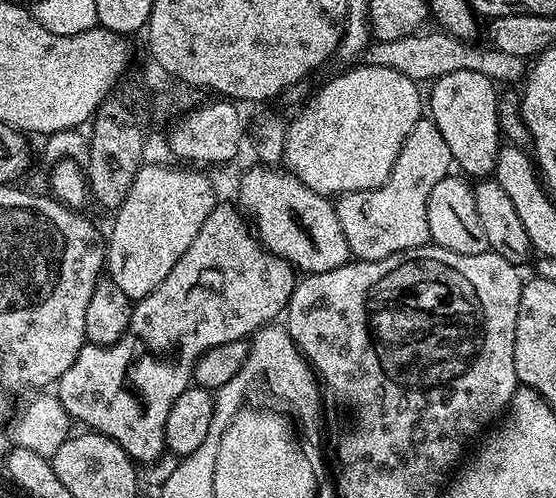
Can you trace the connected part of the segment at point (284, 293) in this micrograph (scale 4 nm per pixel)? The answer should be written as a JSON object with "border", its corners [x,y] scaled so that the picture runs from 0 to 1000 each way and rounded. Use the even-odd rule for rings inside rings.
{"border":[[[388,408],[387,420],[376,430],[376,438],[369,438],[362,462],[354,462],[354,478],[347,478],[340,502],[333,502],[333,510],[326,510],[326,518],[318,518],[318,534],[311,534],[311,542],[304,542],[304,550],[297,550],[297,566],[290,566],[290,574],[282,574],[282,582],[275,582],[264,596],[248,604],[237,616],[236,645],[225,663],[225,671],[218,671],[212,687],[189,693],[151,689],[147,703],[138,711],[138,719],[131,719],[131,735],[124,735],[124,743],[117,743],[117,751],[110,751],[110,759],[103,765],[103,793],[129,845],[142,849],[144,843],[151,851],[147,855],[151,861],[180,867],[183,876],[194,876],[196,882],[207,884],[210,896],[218,896],[218,904],[225,904],[225,912],[232,912],[237,924],[252,934],[255,930],[277,934],[295,914],[300,896],[297,888],[297,847],[304,841],[304,823],[311,823],[311,807],[318,807],[318,799],[326,799],[326,791],[333,791],[333,783],[345,777],[351,731],[358,717],[399,691],[410,691],[421,683],[444,683],[453,669],[464,665],[475,651],[489,649],[498,637],[495,633],[500,627],[504,633],[514,620],[520,598],[531,580],[534,568],[532,540],[523,536],[520,524],[480,504],[468,490],[464,474],[459,472],[453,452],[441,440],[439,428],[421,408],[415,410]]]}

